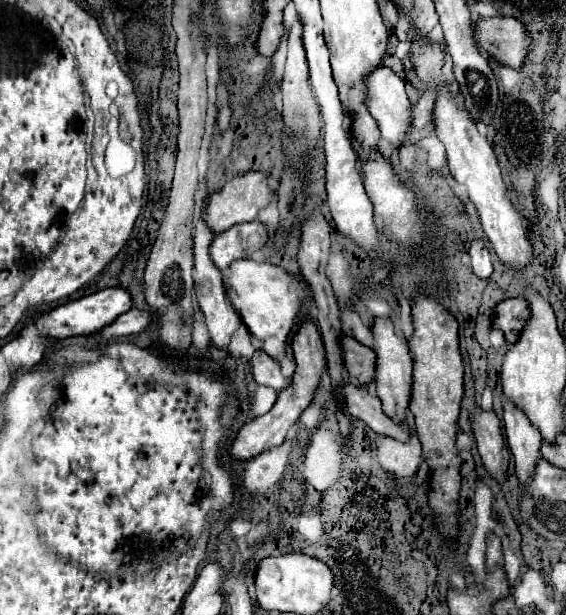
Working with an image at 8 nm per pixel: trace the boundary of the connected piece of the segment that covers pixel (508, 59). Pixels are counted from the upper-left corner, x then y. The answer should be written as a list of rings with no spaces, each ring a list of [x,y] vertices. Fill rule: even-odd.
[[[513,17],[477,19],[477,45],[499,63],[519,69],[529,53],[531,35],[523,23]]]

